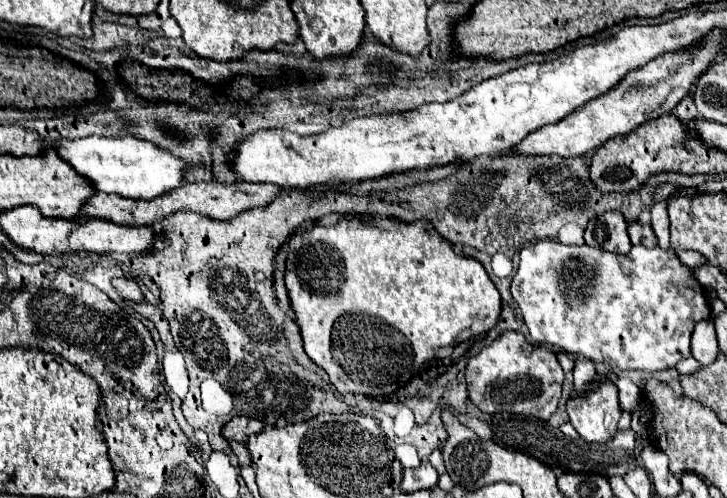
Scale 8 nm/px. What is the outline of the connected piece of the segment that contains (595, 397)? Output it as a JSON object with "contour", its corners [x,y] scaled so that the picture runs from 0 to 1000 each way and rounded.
{"contour":[[[828,767],[806,795],[787,795],[779,811],[779,827],[806,888],[836,888],[847,871],[853,843],[850,783],[842,767]]]}

